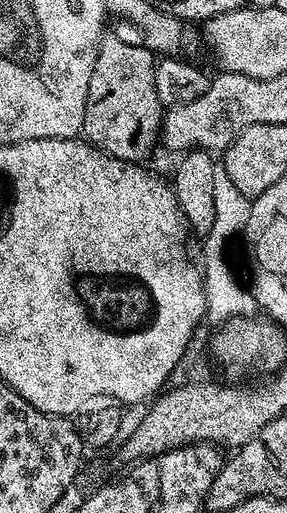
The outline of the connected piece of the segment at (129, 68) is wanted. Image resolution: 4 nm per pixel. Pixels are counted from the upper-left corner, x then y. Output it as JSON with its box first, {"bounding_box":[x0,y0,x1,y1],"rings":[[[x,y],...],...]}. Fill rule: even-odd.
{"bounding_box":[82,36,165,162],"rings":[[[104,36],[99,42],[99,54],[89,79],[89,95],[85,95],[85,119],[82,136],[90,144],[96,145],[102,153],[113,155],[122,161],[142,162],[142,157],[151,153],[154,145],[160,144],[160,129],[163,125],[165,106],[157,95],[155,82],[156,54],[142,43],[134,45],[131,41],[122,41],[119,37]]]}

